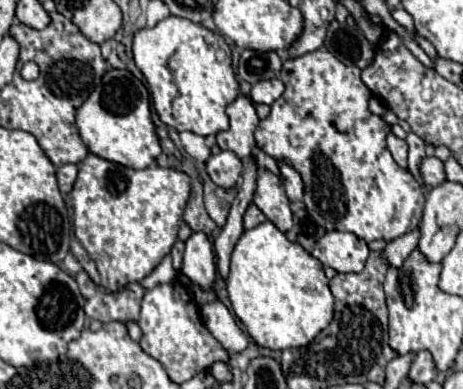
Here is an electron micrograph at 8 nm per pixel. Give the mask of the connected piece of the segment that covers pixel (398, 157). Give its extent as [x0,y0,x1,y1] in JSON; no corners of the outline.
[386,133,408,169]

